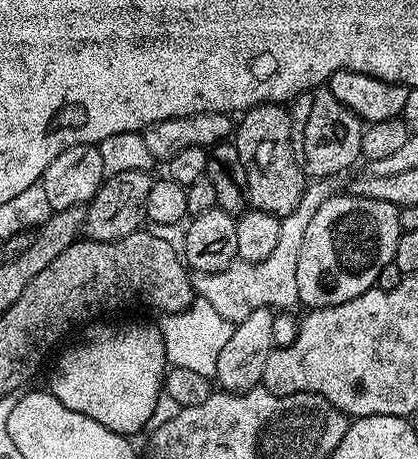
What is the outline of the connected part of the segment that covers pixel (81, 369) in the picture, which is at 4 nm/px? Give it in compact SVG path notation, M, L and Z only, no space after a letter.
M99 322L99 327L91 326L86 336L75 347L70 347L58 359L54 372L50 375L49 394L55 395L68 409L92 417L104 429L112 429L118 435L134 437L141 432L148 417L156 406L157 397L164 391L168 364L161 330L146 323L134 323L131 327L113 327L110 323Z

